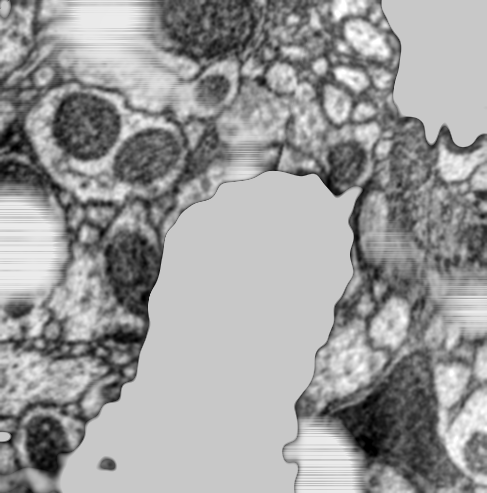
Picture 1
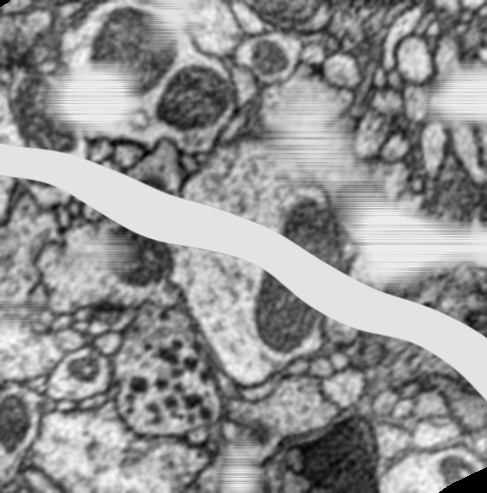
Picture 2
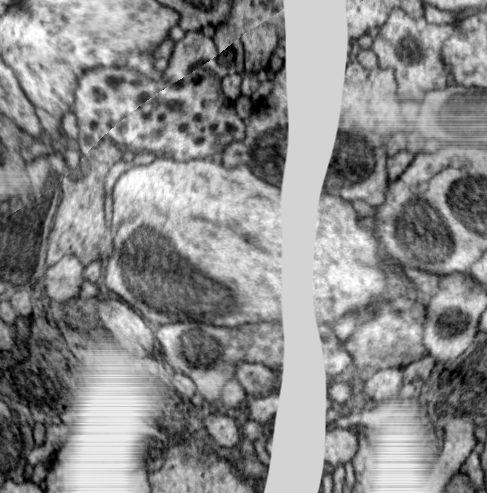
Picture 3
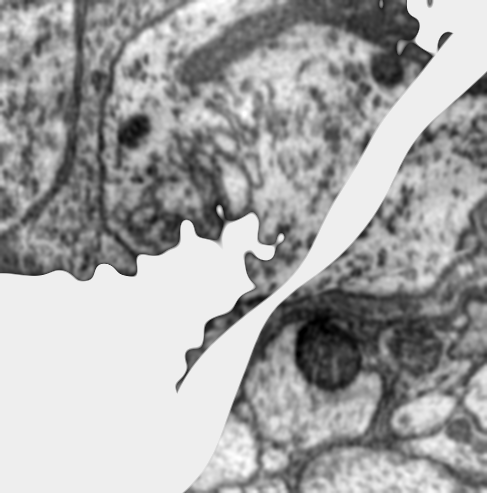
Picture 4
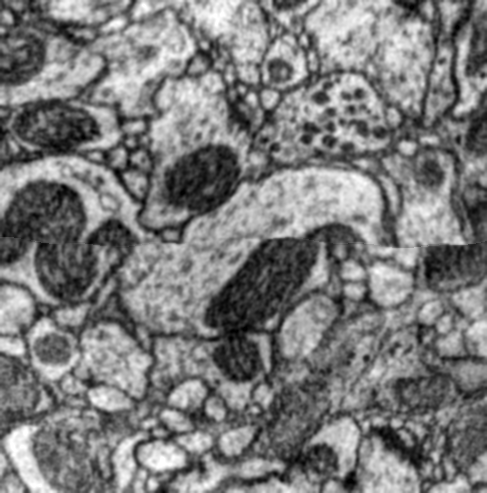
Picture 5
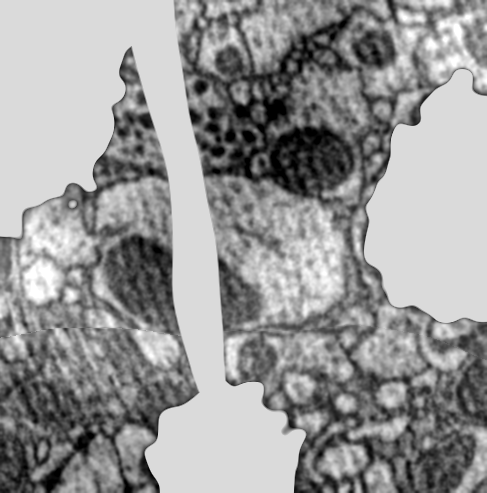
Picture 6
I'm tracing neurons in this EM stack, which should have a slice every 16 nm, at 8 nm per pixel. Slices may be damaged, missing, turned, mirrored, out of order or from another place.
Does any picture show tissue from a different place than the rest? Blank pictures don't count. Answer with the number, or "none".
4

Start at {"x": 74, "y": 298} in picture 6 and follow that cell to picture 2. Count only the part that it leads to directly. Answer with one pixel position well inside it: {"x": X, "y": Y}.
{"x": 340, "y": 361}

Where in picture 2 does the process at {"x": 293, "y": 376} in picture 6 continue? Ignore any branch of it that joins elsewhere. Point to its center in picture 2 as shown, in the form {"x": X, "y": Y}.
{"x": 371, "y": 134}

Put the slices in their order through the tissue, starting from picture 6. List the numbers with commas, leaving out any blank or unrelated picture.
6, 3, 1, 5, 2

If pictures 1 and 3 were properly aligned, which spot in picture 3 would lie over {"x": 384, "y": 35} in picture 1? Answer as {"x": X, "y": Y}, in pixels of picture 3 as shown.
{"x": 334, "y": 464}

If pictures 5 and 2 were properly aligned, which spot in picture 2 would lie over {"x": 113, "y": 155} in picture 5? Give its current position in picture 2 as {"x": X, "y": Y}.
{"x": 95, "y": 149}

